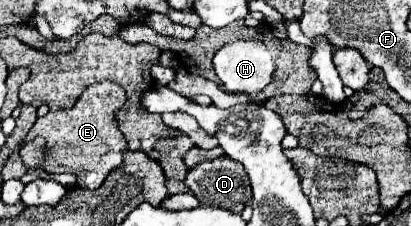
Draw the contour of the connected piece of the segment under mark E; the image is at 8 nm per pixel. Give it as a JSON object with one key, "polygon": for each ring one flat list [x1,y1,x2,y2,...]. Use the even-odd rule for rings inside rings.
{"polygon":[[104,80,88,87,81,99,75,103,75,107,39,117,37,123,31,127,27,139,45,137,47,155,43,167,51,175,75,173,79,187,97,189,105,181,105,177,119,167,125,153,129,151,127,139,117,125,117,112,126,100,122,87]]}

